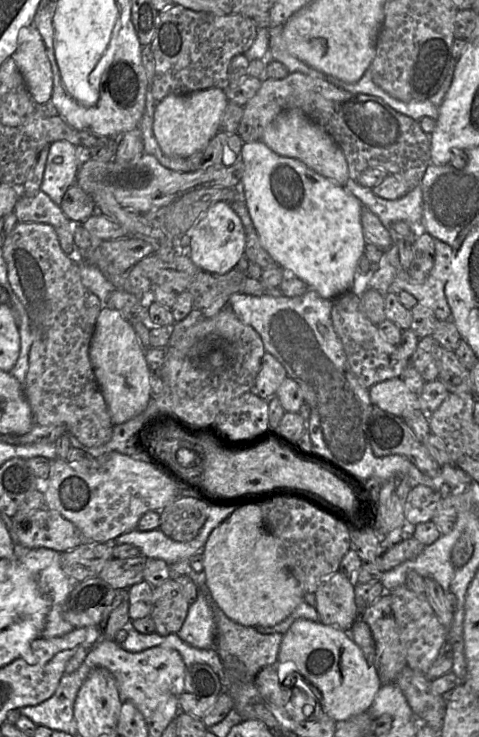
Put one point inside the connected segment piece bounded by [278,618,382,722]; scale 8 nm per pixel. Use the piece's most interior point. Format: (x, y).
(344, 683)

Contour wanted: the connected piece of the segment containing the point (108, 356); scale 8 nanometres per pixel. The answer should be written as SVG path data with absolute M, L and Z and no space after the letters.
M103 305L96 320L89 358L113 426L129 421L147 408L151 400L152 372L132 325L118 310Z

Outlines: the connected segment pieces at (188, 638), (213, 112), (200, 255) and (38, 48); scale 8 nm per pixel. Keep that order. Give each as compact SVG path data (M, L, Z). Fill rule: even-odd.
M208 587L207 593L200 592L198 590L198 596L196 601L189 605L189 610L186 615L186 618L183 622L181 629L177 633L180 638L185 641L186 643L200 649L215 649L215 642L216 642L216 622L214 619L214 611L213 611L213 602L208 596Z
M216 87L188 94L171 94L159 101L153 116L153 133L163 153L188 158L203 150L219 131L228 102L224 90Z
M219 201L202 212L188 230L190 259L202 271L225 274L236 268L244 256L245 230L230 203Z
M34 25L18 33L18 47L12 55L36 105L51 100L53 77L42 37Z

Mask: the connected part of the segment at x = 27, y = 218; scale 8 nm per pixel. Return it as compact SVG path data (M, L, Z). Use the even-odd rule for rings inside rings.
M38 191L33 196L20 196L13 210L18 222L42 223L53 227L60 247L69 256L76 254L75 224L69 220L47 194Z

